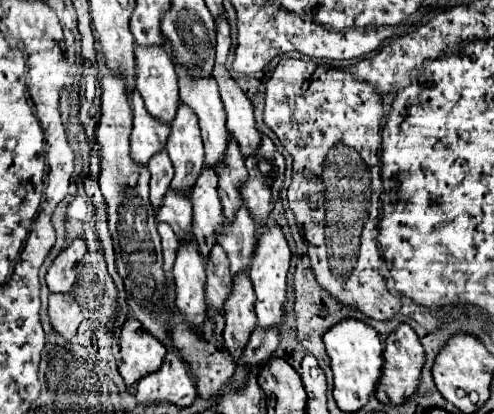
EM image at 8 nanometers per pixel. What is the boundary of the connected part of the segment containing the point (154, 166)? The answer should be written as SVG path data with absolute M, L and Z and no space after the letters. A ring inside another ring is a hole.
M166 152L156 154L150 160L148 170L152 174L152 180L150 180L150 202L152 202L154 212L158 212L158 208L162 206L162 200L164 200L166 192L170 190L170 182L172 182L172 176L174 176L174 170L170 166L168 154Z

